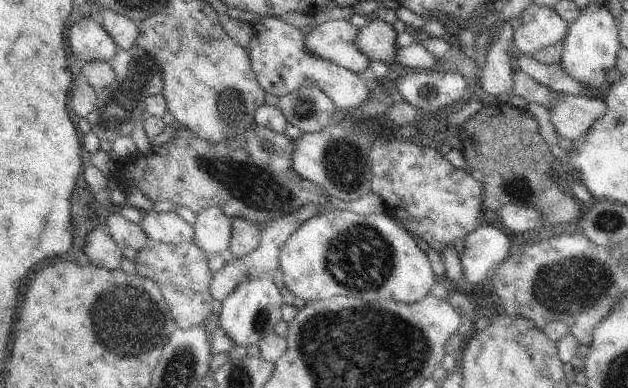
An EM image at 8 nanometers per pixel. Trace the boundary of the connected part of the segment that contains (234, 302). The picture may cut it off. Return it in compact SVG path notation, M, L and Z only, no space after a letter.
M271 275L254 280L245 280L236 290L222 301L222 312L218 324L223 329L226 339L234 346L248 348L259 345L260 340L274 332L274 327L282 320L282 296L273 282Z

